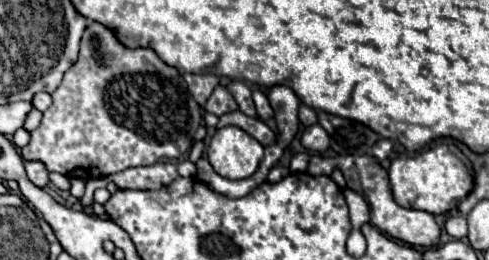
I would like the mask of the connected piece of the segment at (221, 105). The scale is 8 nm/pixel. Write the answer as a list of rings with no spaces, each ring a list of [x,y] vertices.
[[[217,85],[205,103],[205,111],[213,113],[213,115],[225,115],[231,111],[237,111],[237,103],[223,85]]]

